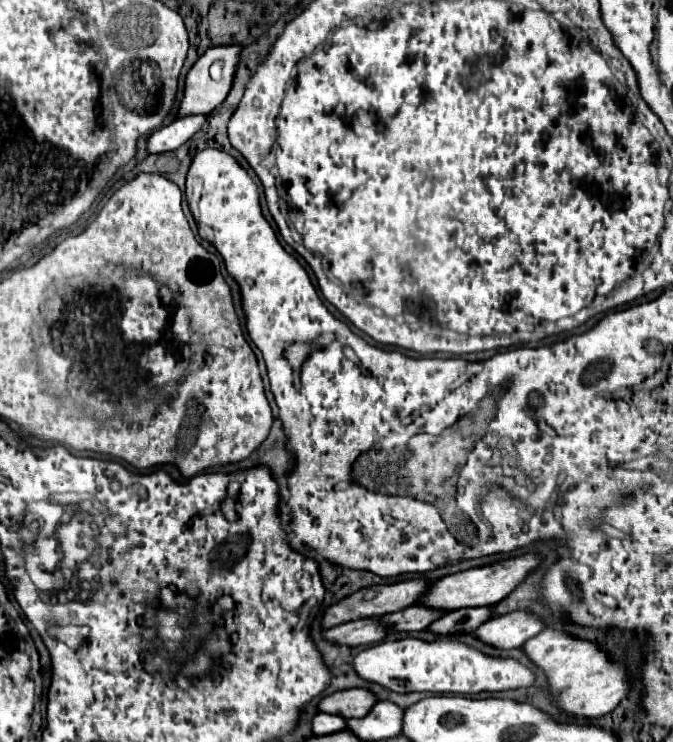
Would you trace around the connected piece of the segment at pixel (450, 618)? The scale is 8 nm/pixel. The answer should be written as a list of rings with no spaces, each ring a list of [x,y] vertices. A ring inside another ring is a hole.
[[[479,606],[479,608],[461,608],[451,610],[439,620],[435,620],[429,630],[437,634],[461,634],[461,632],[475,632],[477,626],[487,622],[493,616],[493,608]]]

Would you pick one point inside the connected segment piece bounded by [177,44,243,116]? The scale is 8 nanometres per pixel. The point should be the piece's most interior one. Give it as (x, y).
(202, 94)

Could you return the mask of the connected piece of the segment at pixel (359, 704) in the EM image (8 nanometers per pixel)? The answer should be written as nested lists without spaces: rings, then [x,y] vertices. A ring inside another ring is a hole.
[[[351,688],[335,692],[319,702],[319,710],[327,714],[339,714],[343,718],[365,718],[371,706],[377,704],[377,696],[367,688]]]

